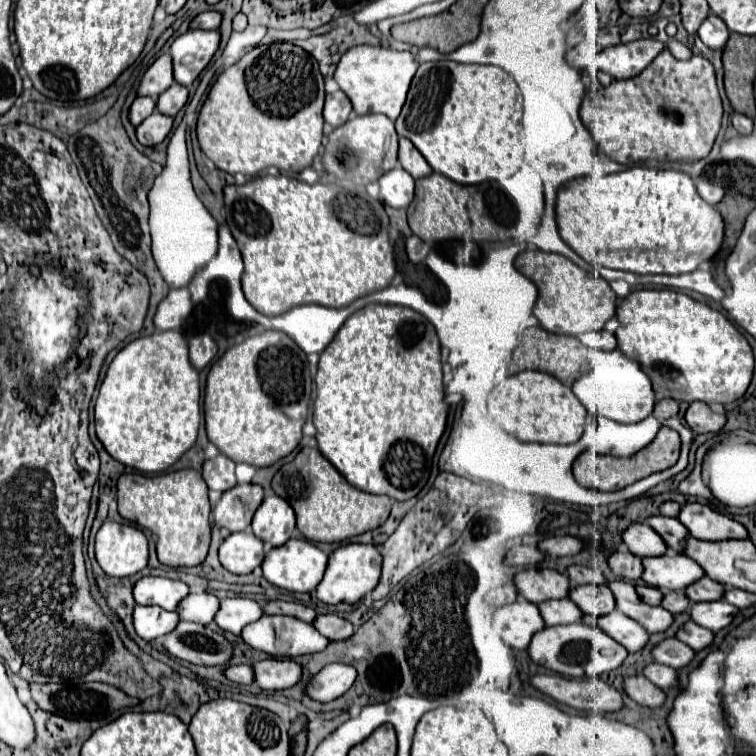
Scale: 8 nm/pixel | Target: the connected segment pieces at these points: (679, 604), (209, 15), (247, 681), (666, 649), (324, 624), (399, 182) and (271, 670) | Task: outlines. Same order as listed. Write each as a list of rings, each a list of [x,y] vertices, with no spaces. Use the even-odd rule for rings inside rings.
[[[676,591],[676,593],[666,593],[662,599],[662,607],[668,609],[672,615],[676,613],[684,613],[690,607],[690,599],[686,597],[684,591]]]
[[[204,11],[192,21],[192,29],[218,29],[222,23],[222,13],[220,11]]]
[[[236,665],[236,667],[228,667],[226,669],[226,677],[234,683],[244,683],[244,685],[252,685],[254,683],[254,673],[252,673],[252,665]]]
[[[664,639],[660,645],[656,645],[652,649],[652,655],[658,663],[664,663],[674,669],[682,669],[694,659],[696,653],[694,653],[694,649],[690,649],[686,643],[678,641],[678,639]]]
[[[320,615],[316,617],[314,621],[314,627],[324,635],[328,637],[330,641],[342,641],[342,639],[348,639],[354,635],[354,625],[338,615]]]
[[[400,165],[380,177],[380,201],[390,207],[408,207],[414,197],[414,179]]]
[[[266,659],[254,665],[256,685],[262,689],[288,689],[302,679],[302,667],[292,659]]]

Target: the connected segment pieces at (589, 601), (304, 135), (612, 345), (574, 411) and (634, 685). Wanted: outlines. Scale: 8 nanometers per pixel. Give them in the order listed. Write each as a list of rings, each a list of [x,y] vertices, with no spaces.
[[[582,585],[574,587],[570,591],[570,599],[586,613],[592,617],[602,617],[608,615],[616,609],[614,595],[610,593],[608,585]]]
[[[292,43],[260,45],[228,67],[214,83],[198,117],[198,143],[218,169],[234,175],[256,175],[268,167],[300,173],[310,167],[322,145],[324,79],[318,61]]]
[[[596,331],[596,333],[584,333],[578,337],[586,347],[602,349],[602,351],[614,351],[616,349],[616,335],[610,331]]]
[[[522,371],[498,383],[488,395],[490,417],[520,441],[534,443],[576,443],[586,429],[586,409],[570,387],[542,371]]]
[[[644,675],[628,677],[624,683],[624,691],[640,705],[646,707],[662,707],[666,701],[666,693],[660,691],[652,681],[648,681]]]

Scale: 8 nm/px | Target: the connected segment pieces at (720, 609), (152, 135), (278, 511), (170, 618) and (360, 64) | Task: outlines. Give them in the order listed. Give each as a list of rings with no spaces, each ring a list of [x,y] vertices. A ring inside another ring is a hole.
[[[724,599],[708,601],[708,603],[692,603],[690,607],[692,621],[696,621],[700,627],[706,627],[714,633],[728,627],[734,621],[736,613],[738,609]]]
[[[158,111],[152,113],[152,117],[144,119],[144,121],[136,127],[138,141],[140,141],[142,145],[148,145],[148,147],[162,143],[162,141],[168,137],[168,133],[170,133],[172,123],[174,123],[172,117],[168,117],[168,115],[164,115],[164,113],[158,113]]]
[[[278,495],[264,497],[262,505],[254,513],[252,529],[258,539],[272,547],[284,545],[296,527],[294,509]]]
[[[136,605],[136,609],[134,609],[136,633],[146,641],[154,641],[158,637],[164,637],[164,633],[172,631],[178,625],[178,621],[180,621],[178,613],[170,613],[160,607]]]
[[[356,45],[348,49],[334,73],[336,83],[352,101],[352,107],[358,115],[368,113],[382,113],[388,119],[396,121],[400,109],[404,107],[410,81],[418,69],[418,61],[410,51],[392,51],[386,47],[372,47],[372,45]]]

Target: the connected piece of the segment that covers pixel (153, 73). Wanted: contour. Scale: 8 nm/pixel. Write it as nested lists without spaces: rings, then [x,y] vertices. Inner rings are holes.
[[[168,53],[160,55],[152,67],[144,73],[142,83],[138,87],[138,95],[148,95],[148,97],[158,97],[164,93],[170,85],[174,83],[172,77],[172,57]]]

